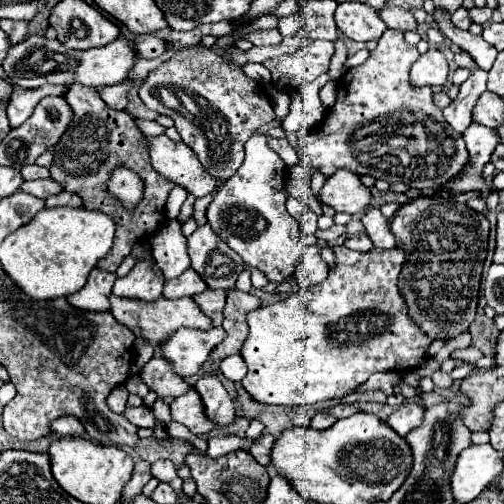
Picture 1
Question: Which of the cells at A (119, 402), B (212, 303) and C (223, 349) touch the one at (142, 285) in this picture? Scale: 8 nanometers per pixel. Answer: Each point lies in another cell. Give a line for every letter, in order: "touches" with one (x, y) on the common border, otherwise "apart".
A: apart
B: apart
C: apart

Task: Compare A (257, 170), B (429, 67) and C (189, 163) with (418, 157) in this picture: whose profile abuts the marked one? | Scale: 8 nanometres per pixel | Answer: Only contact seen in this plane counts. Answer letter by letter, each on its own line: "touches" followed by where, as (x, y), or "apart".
A: apart
B: touches (408, 76)
C: apart

